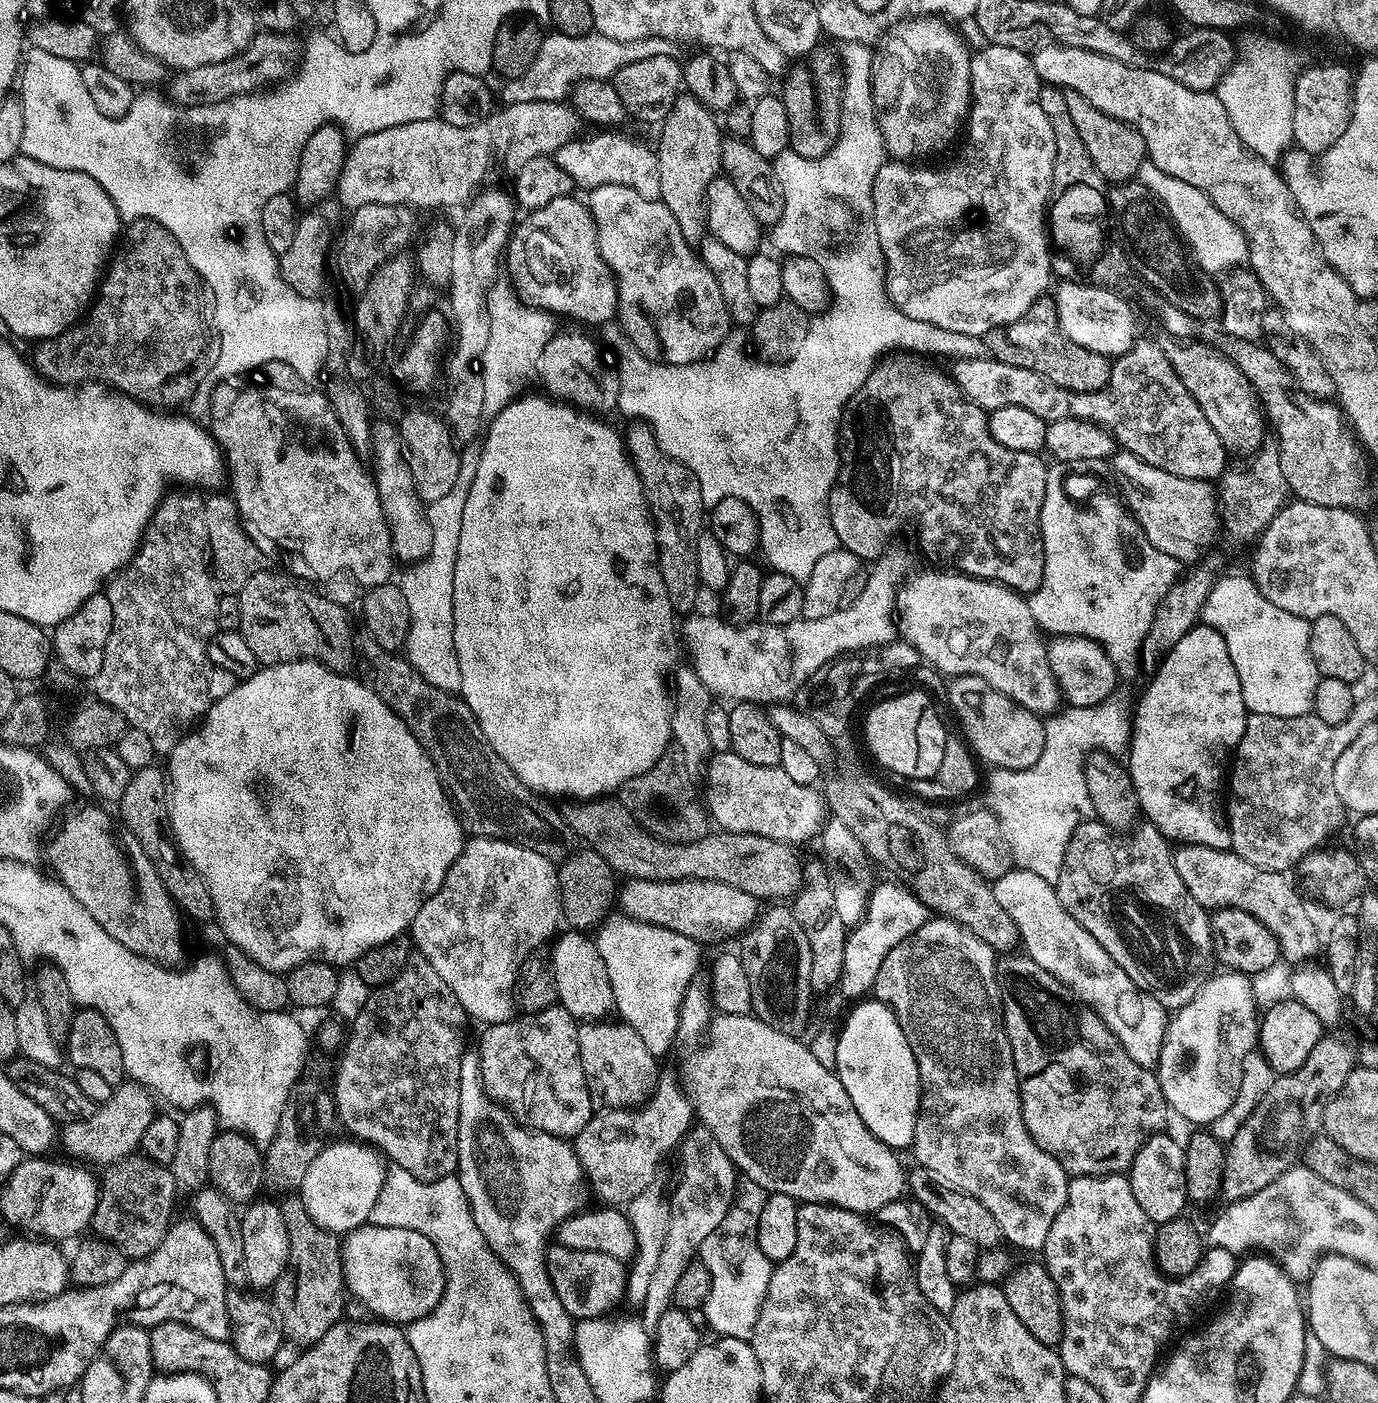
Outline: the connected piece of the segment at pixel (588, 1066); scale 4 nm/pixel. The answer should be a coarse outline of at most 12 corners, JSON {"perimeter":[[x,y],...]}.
{"perimeter":[[601,1018],[578,1027],[593,1105],[635,1109],[657,1057],[638,1030]]}

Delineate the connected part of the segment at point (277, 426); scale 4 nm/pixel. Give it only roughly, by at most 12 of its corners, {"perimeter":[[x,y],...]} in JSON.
{"perimeter":[[216,392],[230,495],[324,580],[393,579],[326,396]]}

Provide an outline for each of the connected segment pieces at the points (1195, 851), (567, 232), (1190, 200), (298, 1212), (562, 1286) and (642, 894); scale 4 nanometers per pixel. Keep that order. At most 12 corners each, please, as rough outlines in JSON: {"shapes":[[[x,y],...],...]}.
{"shapes":[[[1179,845],[1172,861],[1193,903],[1244,902],[1260,868],[1231,850]],[[531,209],[508,248],[529,305],[604,324],[618,281],[592,210]],[[1150,162],[1138,180],[1191,259],[1224,274],[1245,263],[1243,232],[1197,188]],[[298,1194],[279,1201],[284,1335],[317,1344],[344,1312],[342,1240]],[[553,1243],[544,1269],[573,1321],[625,1297],[625,1261]],[[633,880],[629,920],[697,942],[739,937],[756,897],[713,880]]]}

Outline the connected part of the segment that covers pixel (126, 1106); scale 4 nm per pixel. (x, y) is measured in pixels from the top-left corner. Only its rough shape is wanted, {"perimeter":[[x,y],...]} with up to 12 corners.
{"perimeter":[[115,1085],[88,1120],[63,1125],[74,1156],[115,1166],[158,1114],[153,1093]]}

